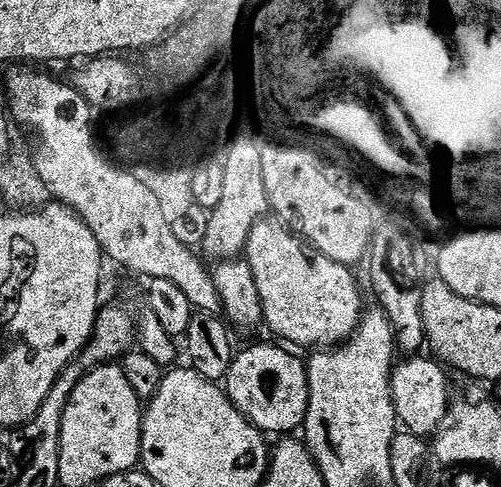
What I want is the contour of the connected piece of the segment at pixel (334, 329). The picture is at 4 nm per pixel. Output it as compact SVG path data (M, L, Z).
M272 217L257 219L254 229L250 229L246 260L254 273L262 301L263 326L269 327L276 335L281 335L285 344L308 349L331 349L342 344L358 329L364 318L366 304L360 296L360 287L356 284L353 268L338 261L330 261L321 251L310 243L305 243L295 231L284 226Z

